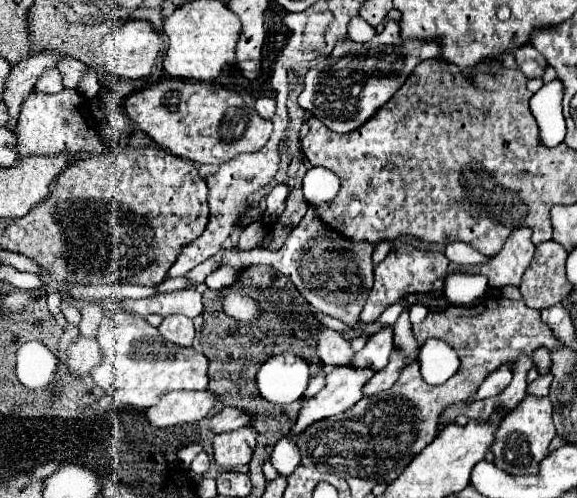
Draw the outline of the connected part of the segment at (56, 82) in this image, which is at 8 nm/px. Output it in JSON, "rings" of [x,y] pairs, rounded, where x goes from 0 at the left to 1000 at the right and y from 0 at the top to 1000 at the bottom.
{"rings":[[[83,139],[83,147],[76,147],[66,159],[59,179],[69,183],[69,187],[104,187],[111,179],[111,171],[104,163],[104,143],[101,139]]]}

